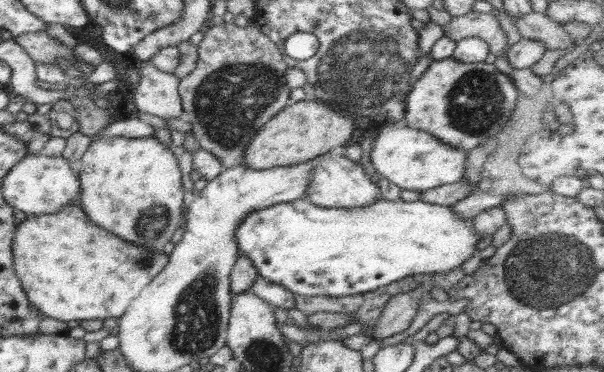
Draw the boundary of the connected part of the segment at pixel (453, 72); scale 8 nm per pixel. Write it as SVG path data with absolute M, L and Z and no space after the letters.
M453 57L433 60L406 95L404 120L407 127L426 131L443 143L451 147L460 147L468 152L486 139L498 135L506 126L512 111L516 108L519 94L520 91L515 87L514 80L498 70L494 64L461 63Z

